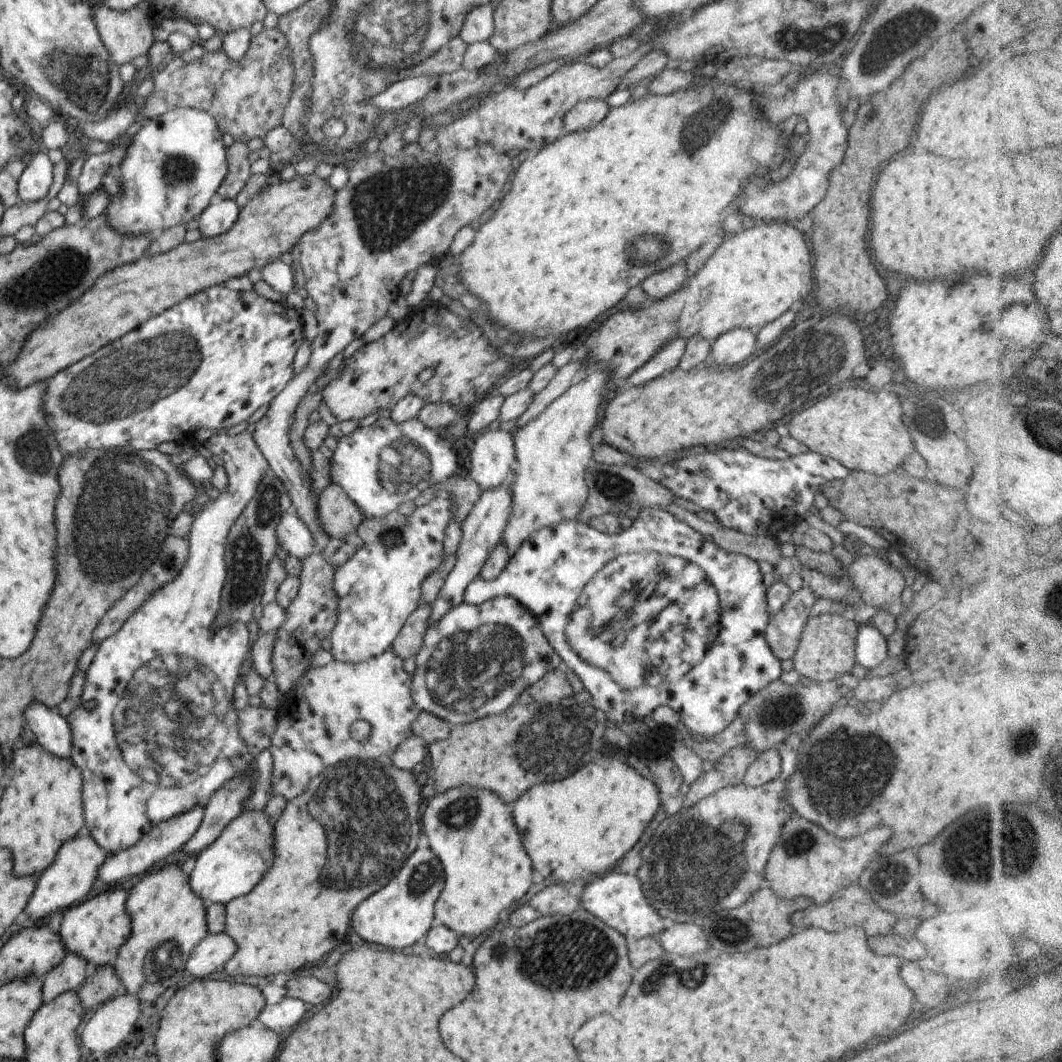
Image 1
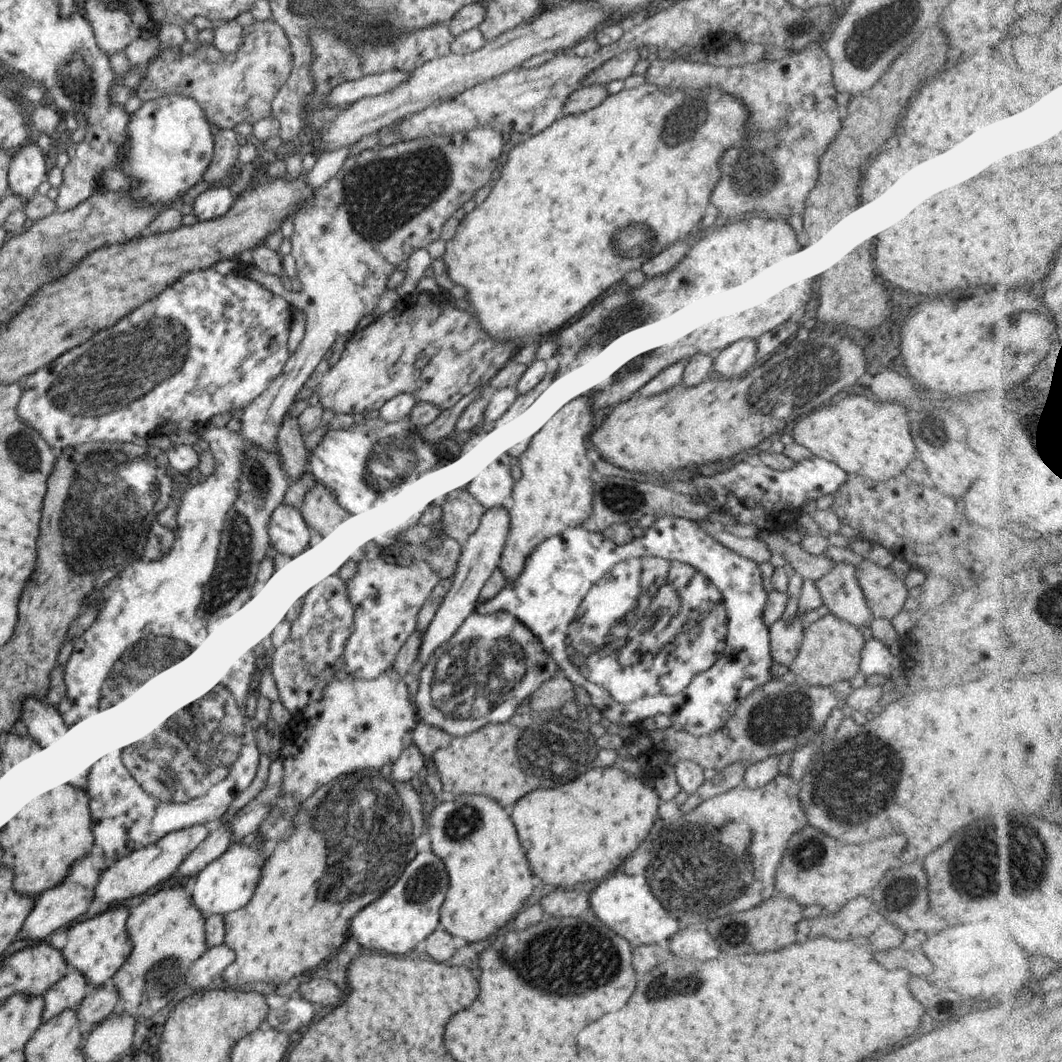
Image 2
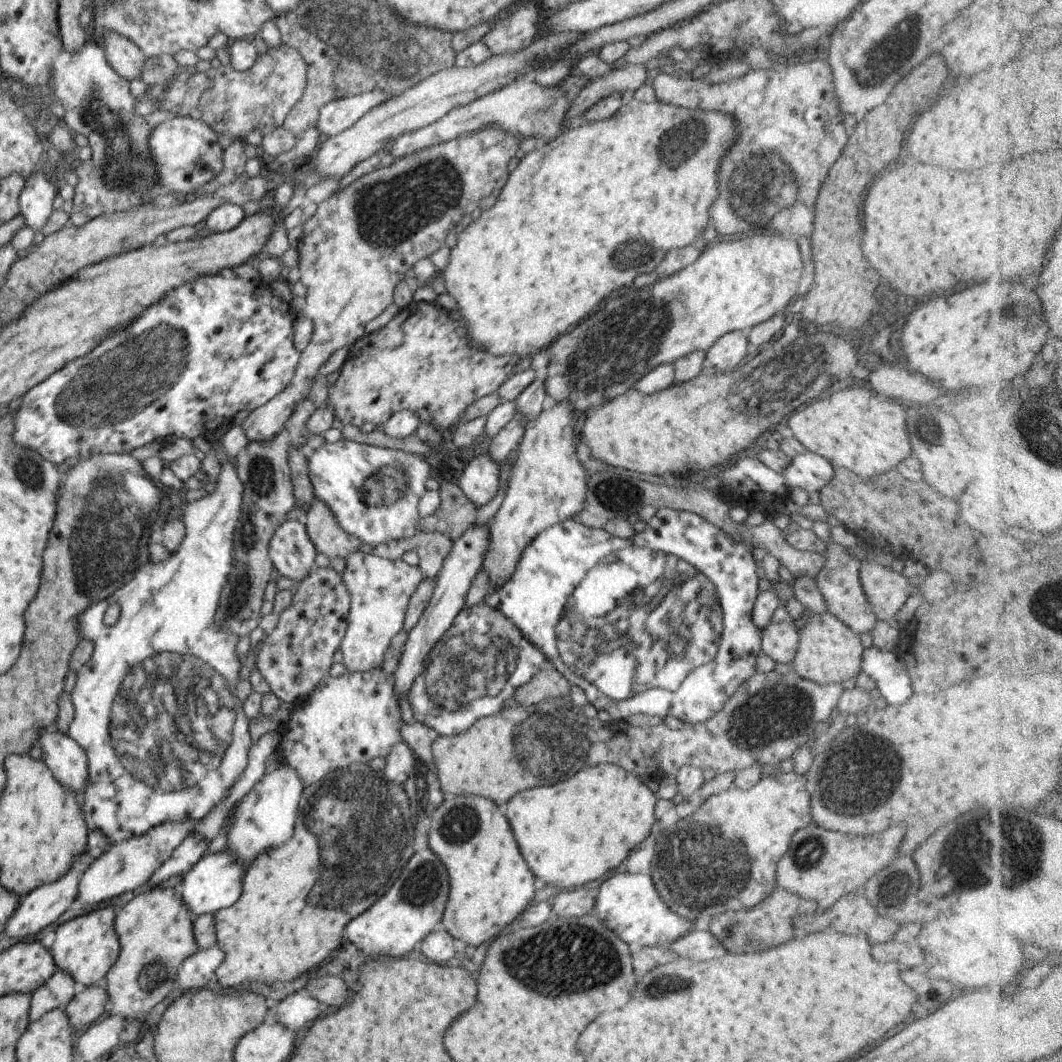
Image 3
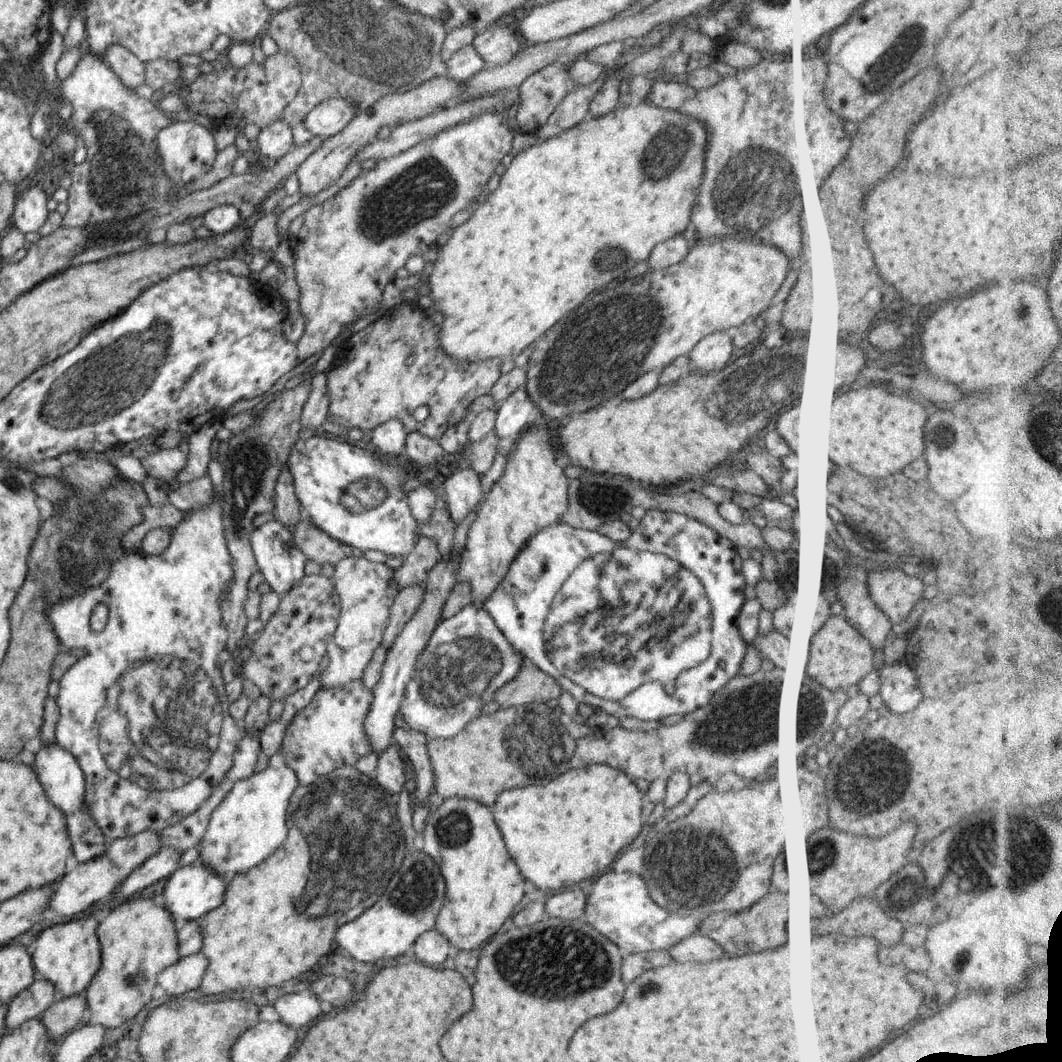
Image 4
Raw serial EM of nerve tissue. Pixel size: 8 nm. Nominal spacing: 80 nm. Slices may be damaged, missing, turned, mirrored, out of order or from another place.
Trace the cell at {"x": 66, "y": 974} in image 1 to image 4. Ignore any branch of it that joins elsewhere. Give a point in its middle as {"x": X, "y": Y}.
{"x": 40, "y": 996}

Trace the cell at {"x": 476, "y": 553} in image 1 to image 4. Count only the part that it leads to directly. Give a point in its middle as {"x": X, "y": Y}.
{"x": 399, "y": 667}

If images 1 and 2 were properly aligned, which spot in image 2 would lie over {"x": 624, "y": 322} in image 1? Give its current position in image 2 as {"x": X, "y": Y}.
{"x": 618, "y": 312}

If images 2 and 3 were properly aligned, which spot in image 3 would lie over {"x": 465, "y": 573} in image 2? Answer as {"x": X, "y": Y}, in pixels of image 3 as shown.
{"x": 458, "y": 563}

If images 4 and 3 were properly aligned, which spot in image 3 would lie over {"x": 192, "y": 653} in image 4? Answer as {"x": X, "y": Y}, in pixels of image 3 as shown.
{"x": 203, "y": 653}

